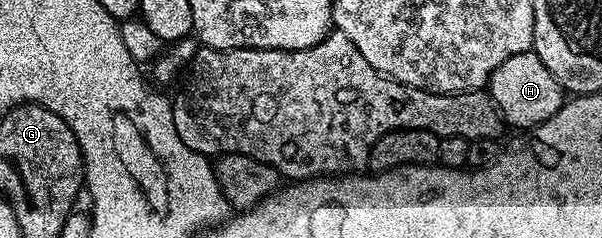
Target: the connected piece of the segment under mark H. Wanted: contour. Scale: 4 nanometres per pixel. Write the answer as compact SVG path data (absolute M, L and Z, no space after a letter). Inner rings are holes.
M533 49L520 52L497 66L490 75L488 93L503 119L509 125L511 122L512 125L519 126L522 132L529 131L551 118L564 101L561 84L556 80L556 76L552 76L552 72L548 72L544 60L540 60L540 56L534 53Z

